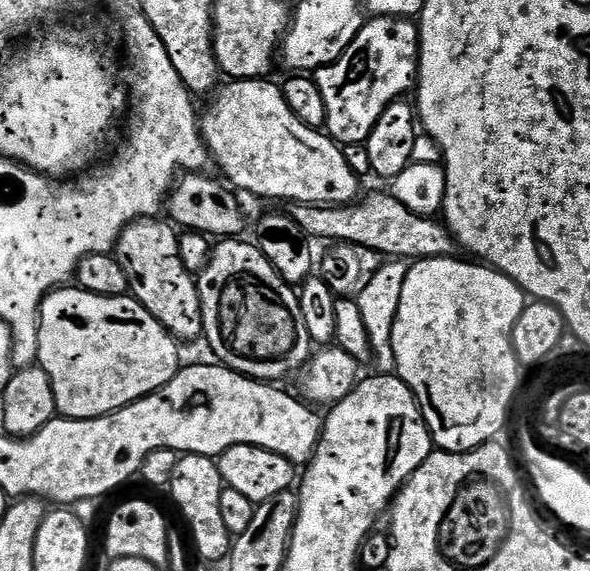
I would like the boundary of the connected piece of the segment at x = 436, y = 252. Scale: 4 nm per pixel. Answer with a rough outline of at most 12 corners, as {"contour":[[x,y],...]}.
{"contour":[[391,192],[346,206],[296,204],[309,239],[392,260],[457,253],[443,221]]}

